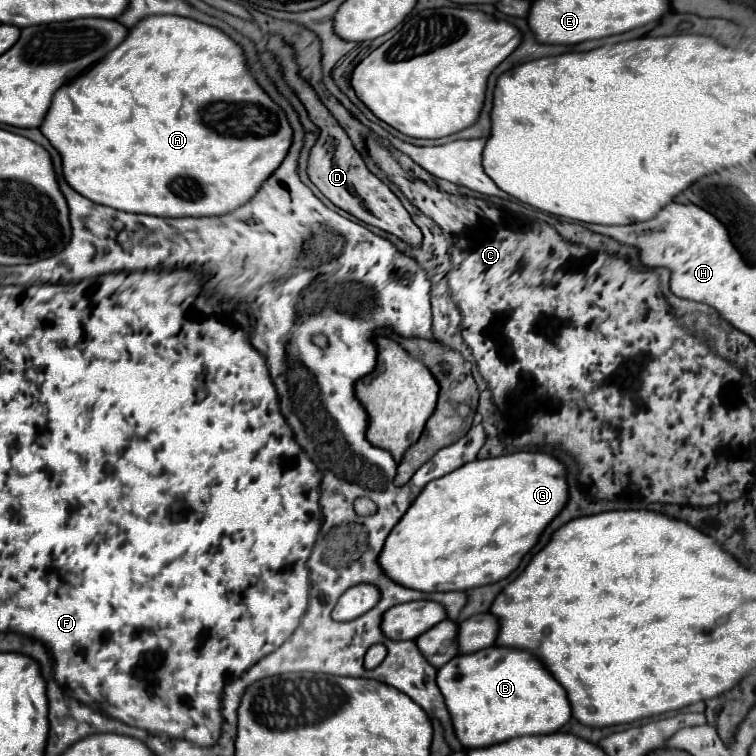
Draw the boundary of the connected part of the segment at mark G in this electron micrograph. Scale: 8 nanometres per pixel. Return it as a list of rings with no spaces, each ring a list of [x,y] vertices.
[[[514,452],[468,462],[424,486],[402,520],[388,534],[378,556],[378,566],[392,582],[420,592],[450,592],[452,586],[478,588],[504,580],[518,568],[524,554],[538,542],[538,536],[564,508],[566,500],[566,468],[546,452]]]

